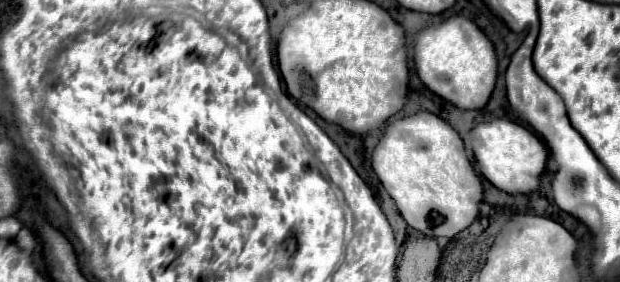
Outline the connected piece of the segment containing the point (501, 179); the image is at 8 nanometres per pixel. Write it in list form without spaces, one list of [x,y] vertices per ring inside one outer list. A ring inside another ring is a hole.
[[[504,118],[476,124],[472,130],[472,150],[478,172],[496,188],[508,194],[532,194],[538,190],[540,176],[548,160],[548,148],[534,132],[530,132],[522,124]]]

